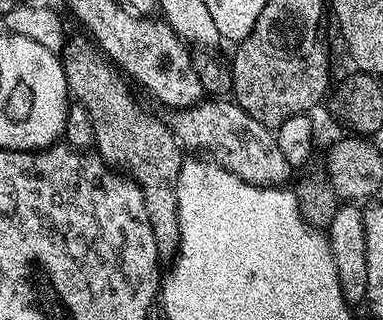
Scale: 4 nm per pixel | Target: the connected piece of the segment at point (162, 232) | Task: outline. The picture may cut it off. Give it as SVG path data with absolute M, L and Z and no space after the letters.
M72 37L61 51L70 97L81 103L93 119L94 149L99 157L141 188L141 196L145 196L145 212L149 212L149 224L153 224L153 236L160 255L174 255L179 249L177 180L185 161L184 147L180 146L170 125L150 114L131 95L132 87L112 63L86 37L83 38Z

